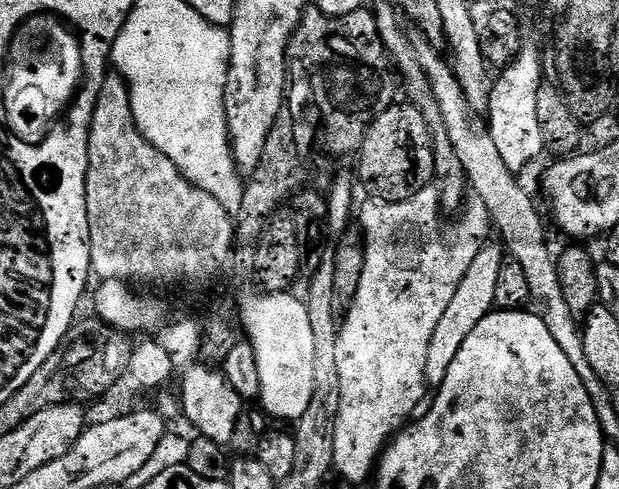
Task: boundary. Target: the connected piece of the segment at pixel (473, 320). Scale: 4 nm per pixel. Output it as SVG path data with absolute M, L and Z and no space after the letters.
M499 244L477 248L474 263L470 263L470 271L458 283L458 291L454 291L454 299L450 307L438 319L438 327L434 327L434 335L430 339L430 349L426 351L426 371L424 380L429 386L438 387L446 379L446 371L450 371L450 363L454 363L454 355L458 355L458 347L466 343L466 335L478 327L478 323L487 313L493 312L496 300L494 287L498 283L498 267L504 262L505 254Z

